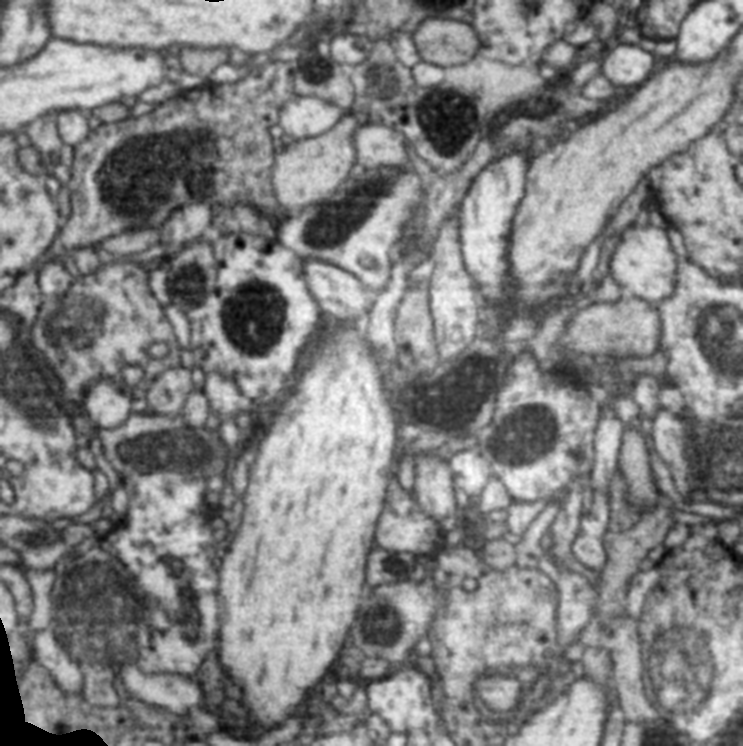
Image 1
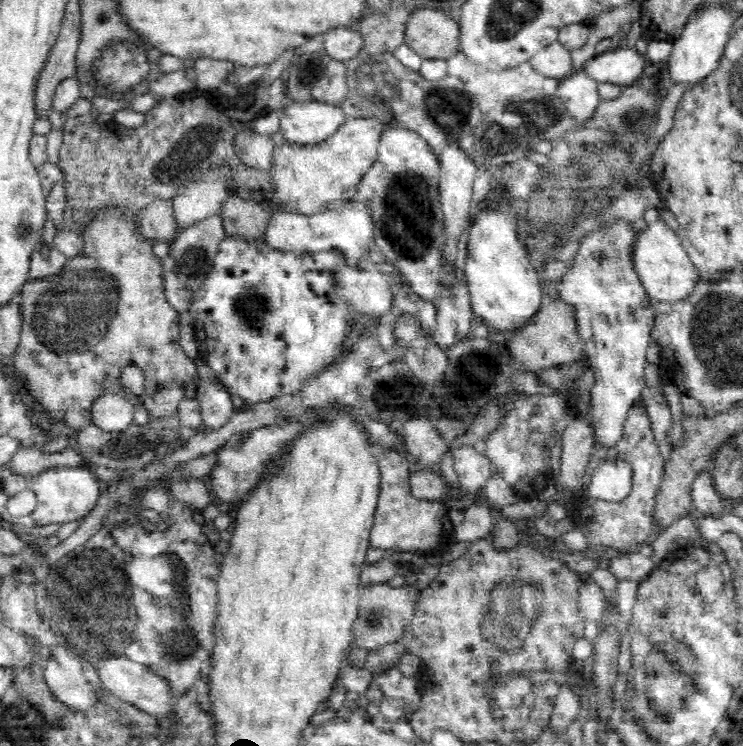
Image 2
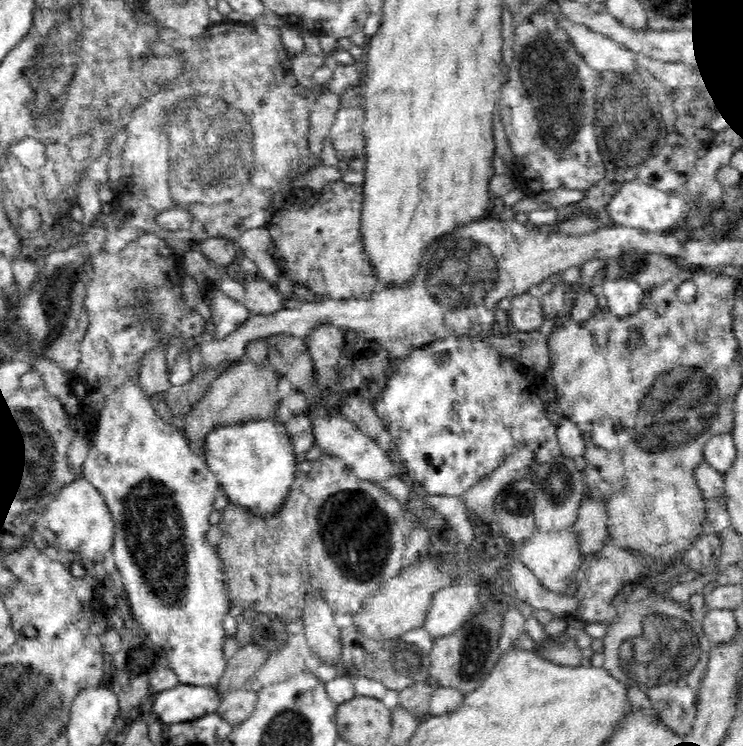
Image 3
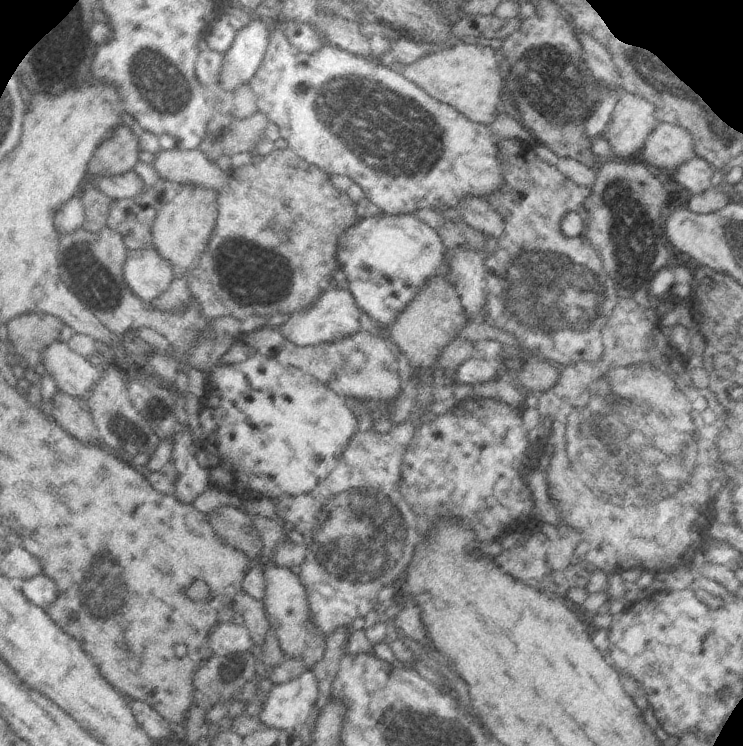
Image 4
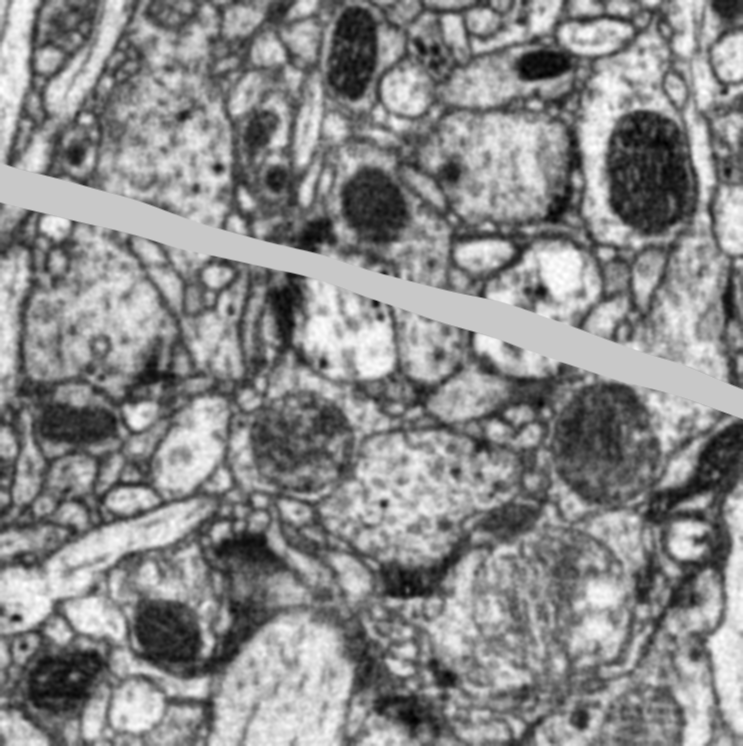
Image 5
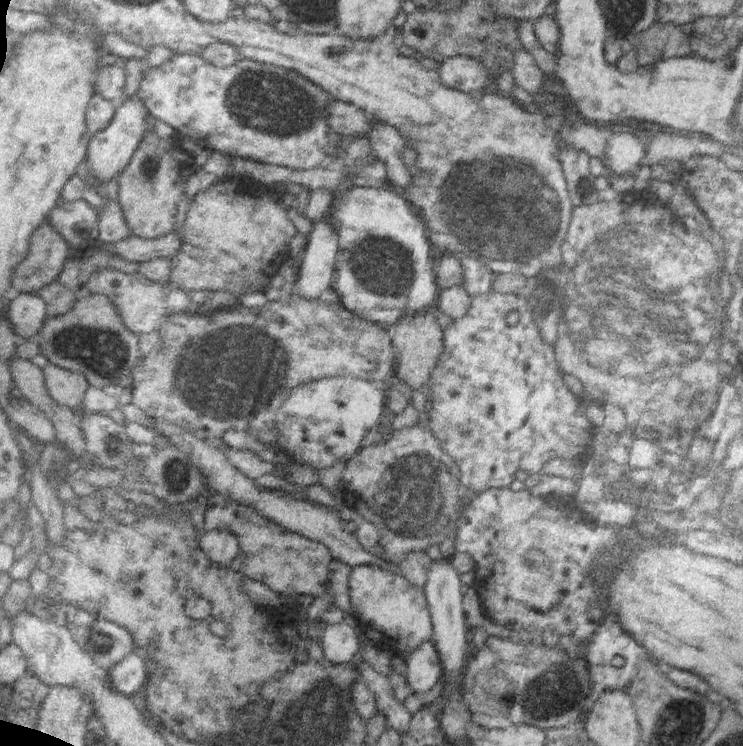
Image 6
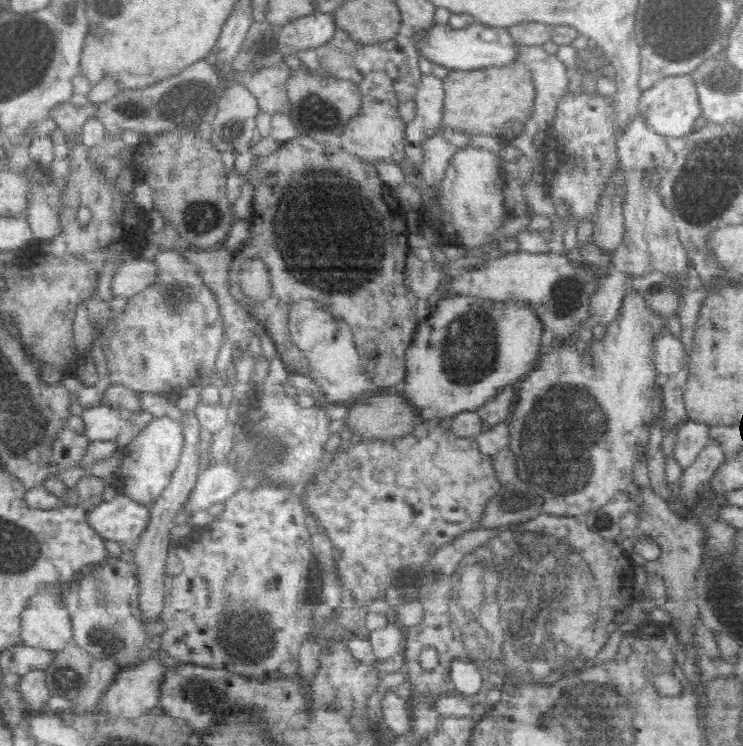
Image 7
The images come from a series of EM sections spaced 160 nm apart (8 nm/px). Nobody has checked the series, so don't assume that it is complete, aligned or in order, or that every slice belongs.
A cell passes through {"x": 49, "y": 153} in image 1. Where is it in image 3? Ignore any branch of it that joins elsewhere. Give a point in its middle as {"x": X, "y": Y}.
{"x": 715, "y": 702}

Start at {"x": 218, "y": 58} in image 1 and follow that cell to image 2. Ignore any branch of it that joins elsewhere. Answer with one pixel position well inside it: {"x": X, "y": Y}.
{"x": 210, "y": 73}

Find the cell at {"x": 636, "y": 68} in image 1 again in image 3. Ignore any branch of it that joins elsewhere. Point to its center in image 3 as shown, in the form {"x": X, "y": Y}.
{"x": 184, "y": 703}

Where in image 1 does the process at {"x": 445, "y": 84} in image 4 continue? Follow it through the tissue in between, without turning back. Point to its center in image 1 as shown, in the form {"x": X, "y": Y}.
{"x": 644, "y": 262}

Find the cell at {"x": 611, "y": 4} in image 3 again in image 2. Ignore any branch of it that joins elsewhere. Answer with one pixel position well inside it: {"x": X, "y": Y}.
{"x": 65, "y": 677}

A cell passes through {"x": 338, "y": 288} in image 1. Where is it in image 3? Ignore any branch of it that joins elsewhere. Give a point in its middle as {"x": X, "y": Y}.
{"x": 342, "y": 440}

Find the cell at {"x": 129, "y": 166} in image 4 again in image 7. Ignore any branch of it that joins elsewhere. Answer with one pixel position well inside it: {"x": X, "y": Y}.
{"x": 371, "y": 17}

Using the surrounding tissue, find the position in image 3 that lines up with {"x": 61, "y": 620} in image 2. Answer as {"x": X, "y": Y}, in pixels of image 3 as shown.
{"x": 649, "y": 90}

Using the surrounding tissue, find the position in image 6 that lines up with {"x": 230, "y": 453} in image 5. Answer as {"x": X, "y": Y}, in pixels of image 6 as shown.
{"x": 408, "y": 568}

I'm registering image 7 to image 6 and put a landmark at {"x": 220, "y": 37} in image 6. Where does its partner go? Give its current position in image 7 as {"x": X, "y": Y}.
{"x": 644, "y": 124}

